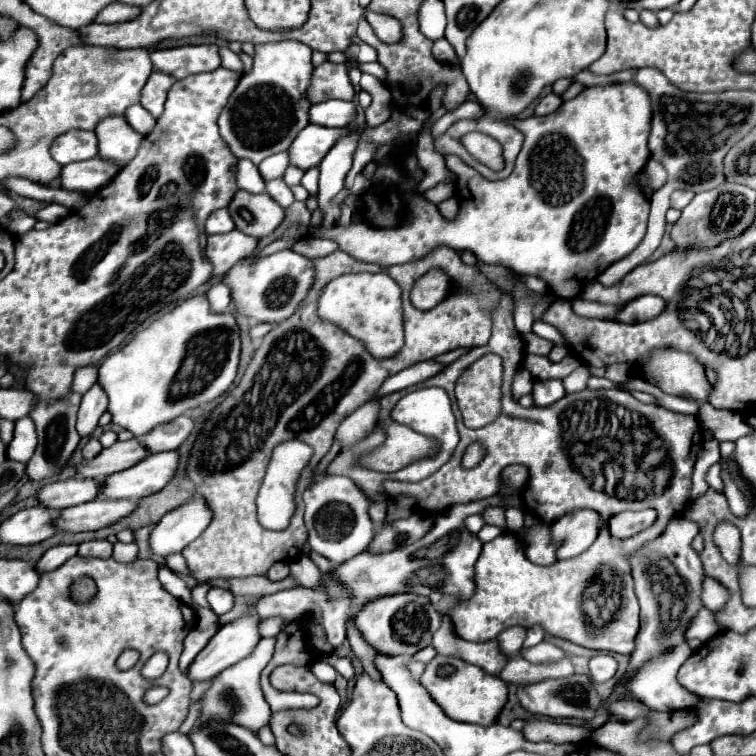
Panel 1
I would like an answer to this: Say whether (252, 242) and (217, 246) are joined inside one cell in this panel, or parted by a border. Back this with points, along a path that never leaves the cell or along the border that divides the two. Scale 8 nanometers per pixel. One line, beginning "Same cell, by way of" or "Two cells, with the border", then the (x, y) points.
Same cell, by way of (225, 240)

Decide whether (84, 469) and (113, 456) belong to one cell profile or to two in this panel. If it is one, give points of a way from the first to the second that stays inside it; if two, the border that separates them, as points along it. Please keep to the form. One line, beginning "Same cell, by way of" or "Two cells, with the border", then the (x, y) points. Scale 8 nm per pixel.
Same cell, by way of (101, 469)

